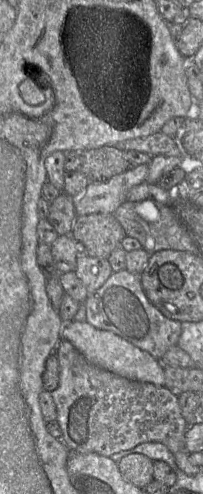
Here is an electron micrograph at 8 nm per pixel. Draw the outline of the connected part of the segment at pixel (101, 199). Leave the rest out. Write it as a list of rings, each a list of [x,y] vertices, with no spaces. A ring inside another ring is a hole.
[[[148,164],[131,165],[107,181],[89,182],[84,193],[75,199],[76,215],[113,214],[126,201],[128,191],[146,180],[147,173]]]

